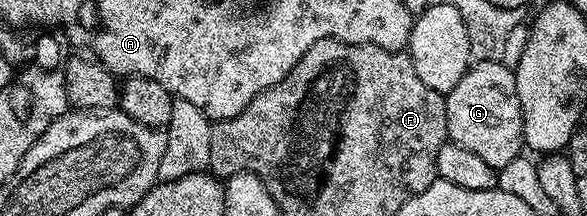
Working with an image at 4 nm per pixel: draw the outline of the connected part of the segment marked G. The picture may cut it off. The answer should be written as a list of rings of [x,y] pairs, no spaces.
[[[500,61],[473,64],[468,74],[446,95],[448,136],[456,145],[474,151],[499,171],[510,159],[521,156],[524,144],[524,116],[516,94],[516,75]]]

